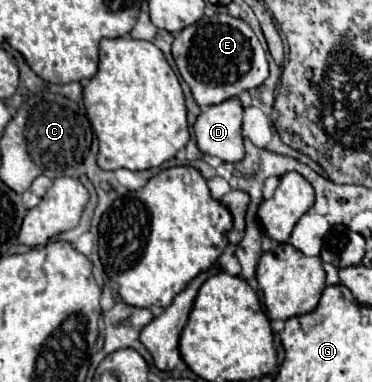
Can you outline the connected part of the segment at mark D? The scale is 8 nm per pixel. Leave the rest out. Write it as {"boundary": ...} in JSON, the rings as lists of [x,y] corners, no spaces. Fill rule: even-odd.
{"boundary":[[[237,97],[211,105],[193,125],[197,147],[203,155],[215,155],[225,163],[239,163],[245,157],[241,137],[241,103]]]}

